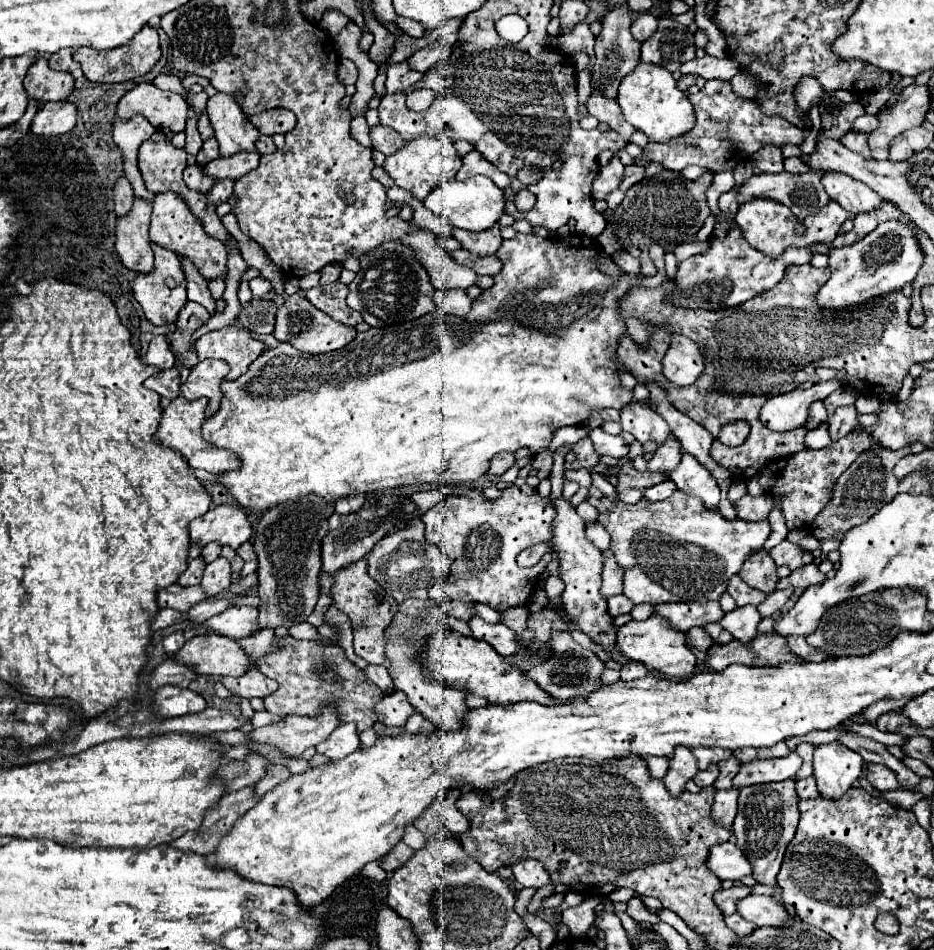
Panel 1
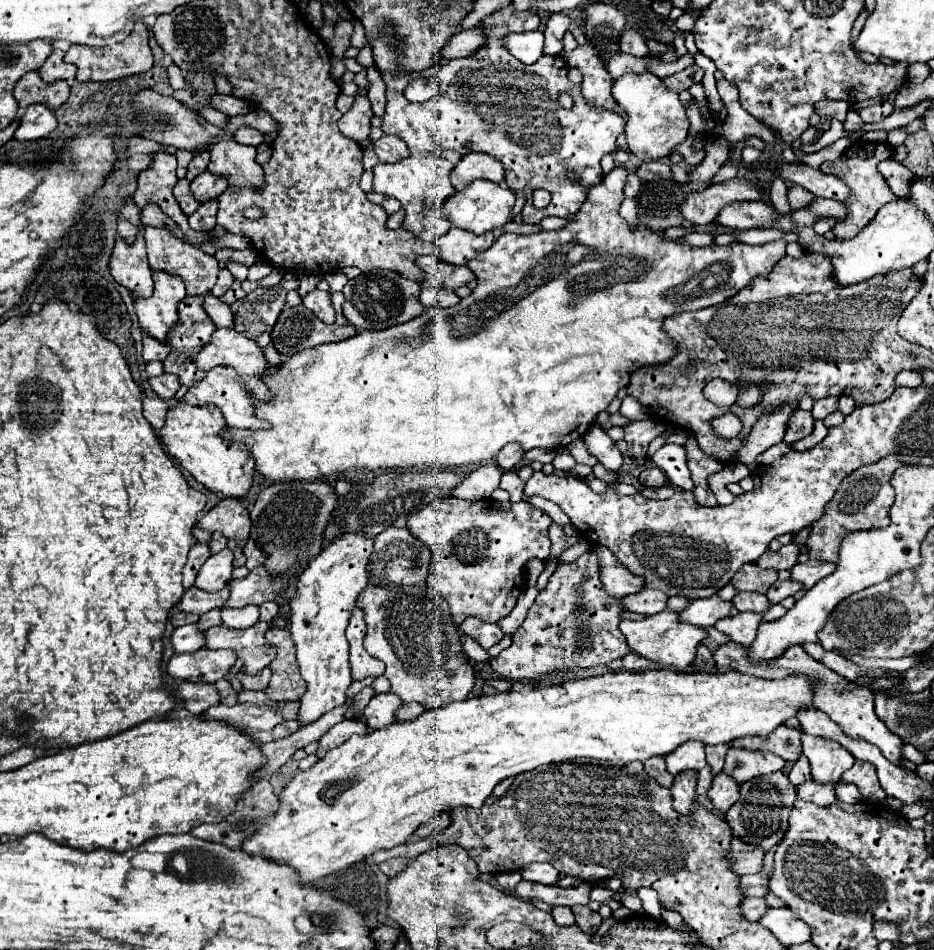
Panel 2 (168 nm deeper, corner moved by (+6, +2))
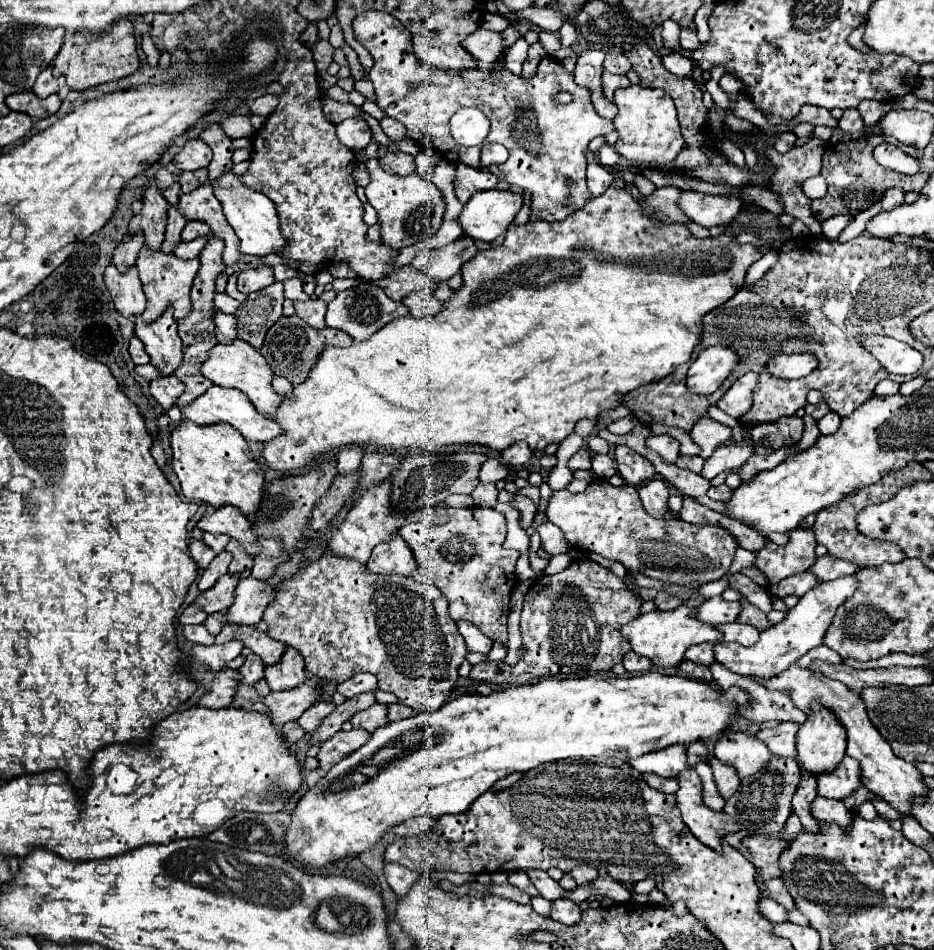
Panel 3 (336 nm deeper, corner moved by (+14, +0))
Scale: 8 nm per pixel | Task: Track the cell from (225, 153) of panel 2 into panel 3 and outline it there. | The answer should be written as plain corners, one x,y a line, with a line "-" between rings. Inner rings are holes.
225,171
219,179
209,179
209,183
213,187
213,195
223,205
229,225
235,229
237,237
241,239
241,247
239,247
241,253
261,257
285,247
285,239
281,237
281,231
279,231
279,217
277,217
275,205
273,201
267,199
267,195
245,187
245,183
241,183
241,177
233,171

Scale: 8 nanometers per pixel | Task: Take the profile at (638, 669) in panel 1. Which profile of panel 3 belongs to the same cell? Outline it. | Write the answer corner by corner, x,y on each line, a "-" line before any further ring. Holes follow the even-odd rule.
629,651
625,657
623,657
623,667
629,671
629,673
643,673
643,671
649,671
651,669
651,661

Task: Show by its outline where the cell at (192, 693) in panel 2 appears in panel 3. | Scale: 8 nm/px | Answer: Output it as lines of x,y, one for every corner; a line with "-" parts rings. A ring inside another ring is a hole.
221,669
215,673
209,691
203,693
203,697
199,699
199,707
209,707
209,709
223,709
229,707
233,695
235,695
235,685
237,685
237,671
231,669

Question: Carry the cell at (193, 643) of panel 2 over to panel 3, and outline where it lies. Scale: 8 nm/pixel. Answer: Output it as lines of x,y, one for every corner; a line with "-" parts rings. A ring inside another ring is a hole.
185,625
183,627
183,637
189,643
199,643
199,645
213,645
213,641
215,641
215,637
209,635
203,625

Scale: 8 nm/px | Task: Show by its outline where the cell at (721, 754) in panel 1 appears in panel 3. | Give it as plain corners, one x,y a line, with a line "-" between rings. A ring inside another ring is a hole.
669,745
661,751
647,753
639,759
629,761
639,773
657,773
659,777
677,777
683,769
687,769
687,747
685,745

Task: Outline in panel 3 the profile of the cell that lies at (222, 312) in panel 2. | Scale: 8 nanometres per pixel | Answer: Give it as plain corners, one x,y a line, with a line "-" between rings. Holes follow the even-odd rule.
215,311
213,315
213,323
215,323
215,335
221,343
229,343
237,337
237,321
233,315
227,315
223,311

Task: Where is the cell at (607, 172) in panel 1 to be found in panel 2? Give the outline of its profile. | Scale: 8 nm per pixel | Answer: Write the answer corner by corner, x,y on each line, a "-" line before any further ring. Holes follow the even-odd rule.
623,167
613,169
609,175
601,179
595,189
589,191
589,197
581,211
573,215
573,219
559,231
539,231
531,235
513,235
503,233
491,249
485,253
479,253
467,267
477,277
477,287
473,293
459,301
459,305
441,309
441,307
429,307
423,311
423,315
403,323
395,325
383,331
361,331
351,339
345,339
341,343
325,343
317,345
313,349
307,349
303,353
293,355
291,359
283,361
279,369
267,369
263,375
263,381
267,387
275,393
273,401
261,403
255,401
255,413
261,419
267,419
273,427
265,431
231,431
225,429
225,439
243,441
257,463
257,471
269,479
303,479
303,481
315,481
321,479
321,475
339,475
345,471
371,471
379,473
383,469
417,469
428,467
433,469
461,469
473,463
493,461
495,455
505,447
505,443
519,443
525,451
529,449
557,449
567,445
573,439
579,439
585,435
587,427
595,421
597,413
605,411
605,407
617,397
617,391
629,383
629,375
635,369
641,367
659,367
675,357
677,347
671,341
662,326
665,318
677,315
681,311
697,311
703,307
719,305
727,301
729,297
737,295
745,285
749,285
757,275
767,275
773,265
785,257
787,242
783,239
767,243
767,245
747,245
747,243
731,243
727,247
711,245
711,247
693,247
677,241
667,241
663,237
663,231
651,231
643,223
637,223
631,227
621,215
619,205
625,199
623,197
623,185
627,179
627,171

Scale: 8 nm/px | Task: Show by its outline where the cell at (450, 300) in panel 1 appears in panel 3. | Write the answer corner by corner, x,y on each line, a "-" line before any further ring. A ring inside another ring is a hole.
427,289
409,293
403,303
409,307
409,315
413,317
433,317
443,309
443,301
439,301
433,291

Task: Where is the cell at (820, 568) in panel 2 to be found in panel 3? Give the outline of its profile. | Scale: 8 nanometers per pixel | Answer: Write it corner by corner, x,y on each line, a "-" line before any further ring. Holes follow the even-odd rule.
823,555
813,563
809,573
813,573
819,581
831,581
831,579
837,579
837,577
843,577
843,575
851,575
857,569
859,567
855,563
841,561
837,557
833,557
833,555

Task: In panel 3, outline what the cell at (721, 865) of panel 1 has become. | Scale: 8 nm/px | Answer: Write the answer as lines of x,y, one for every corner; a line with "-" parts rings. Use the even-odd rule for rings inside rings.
783,833
777,835
751,835
743,839
743,847
751,853
751,863
755,865
757,877
761,879
775,879
781,875
777,867
777,859
785,847
789,847
793,837
785,837

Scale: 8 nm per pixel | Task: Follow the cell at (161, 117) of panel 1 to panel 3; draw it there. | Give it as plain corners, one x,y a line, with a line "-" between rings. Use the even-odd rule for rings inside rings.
189,139
175,155
175,167
181,171
195,171
207,167
211,161
211,147
201,139

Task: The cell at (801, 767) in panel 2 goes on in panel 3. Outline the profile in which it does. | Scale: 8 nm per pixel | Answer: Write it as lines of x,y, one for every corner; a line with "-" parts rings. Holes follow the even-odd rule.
801,775
791,805
793,805
793,811
799,815
799,819
803,823
803,831
811,831
811,833
815,833
819,829
817,819
813,819
813,815
809,811
809,805
815,799
815,795
817,795
817,779
815,779
815,775
809,775
809,777

